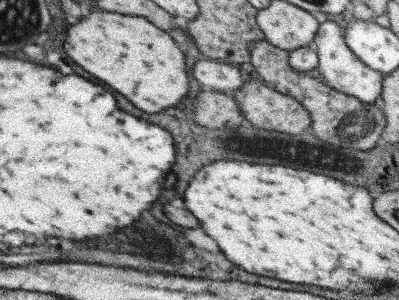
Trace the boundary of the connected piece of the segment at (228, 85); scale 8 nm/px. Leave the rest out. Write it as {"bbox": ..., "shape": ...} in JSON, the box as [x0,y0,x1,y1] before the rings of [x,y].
{"bbox":[192,56,245,95],"shape":[[[204,56],[195,62],[192,73],[204,89],[221,91],[228,95],[241,89],[245,82],[239,69],[219,60],[206,60]]]}

